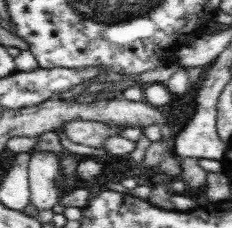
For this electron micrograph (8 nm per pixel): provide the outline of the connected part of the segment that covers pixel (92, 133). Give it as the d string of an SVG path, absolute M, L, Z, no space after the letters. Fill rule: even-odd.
M73 118L67 120L62 125L62 128L71 141L81 143L81 145L87 145L87 147L93 147L93 149L108 151L107 141L111 137L120 136L123 133L123 129L127 129L128 126L123 124L108 124L83 118Z

